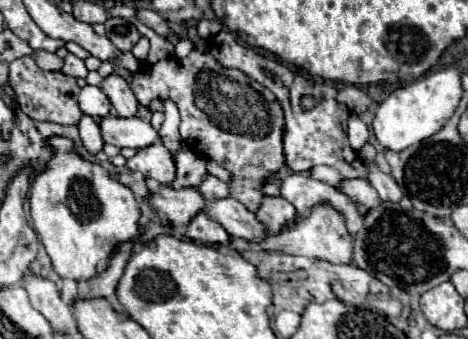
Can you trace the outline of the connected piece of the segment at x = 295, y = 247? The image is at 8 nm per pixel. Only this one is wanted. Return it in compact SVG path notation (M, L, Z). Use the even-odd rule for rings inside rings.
M316 204L312 208L312 214L306 220L296 220L292 226L288 226L286 232L264 238L262 242L246 242L244 238L230 238L228 242L228 250L238 252L238 254L246 250L276 250L276 252L284 252L292 256L318 258L318 260L326 260L332 264L352 262L352 246L354 246L354 236L348 234L342 214L328 204Z

